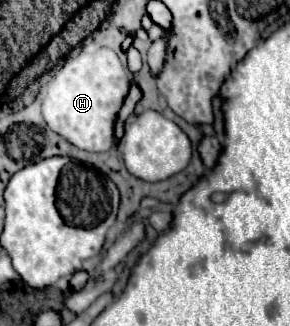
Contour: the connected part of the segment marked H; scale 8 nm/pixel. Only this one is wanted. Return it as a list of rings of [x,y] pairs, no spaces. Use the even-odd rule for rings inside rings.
[[[109,48],[67,58],[47,88],[43,118],[53,132],[69,140],[73,146],[87,152],[107,152],[115,142],[115,118],[123,106],[129,86],[131,80],[127,70],[119,56]]]

